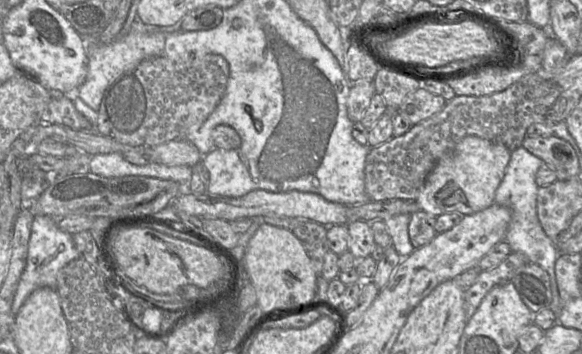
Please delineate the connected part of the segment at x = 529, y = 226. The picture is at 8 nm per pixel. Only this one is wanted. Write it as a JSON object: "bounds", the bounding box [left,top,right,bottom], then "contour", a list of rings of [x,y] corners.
{"bounds":[494,146,562,322],"contour":[[[522,146],[512,151],[504,178],[496,190],[494,200],[496,204],[504,206],[511,211],[511,221],[506,231],[504,241],[508,243],[512,252],[523,253],[529,262],[539,265],[549,274],[552,292],[552,302],[549,309],[556,315],[558,322],[562,302],[556,282],[555,262],[559,255],[559,250],[556,247],[555,241],[549,238],[543,230],[537,215],[538,186],[535,182],[535,176],[538,169],[544,163],[543,160],[531,154]]]}

